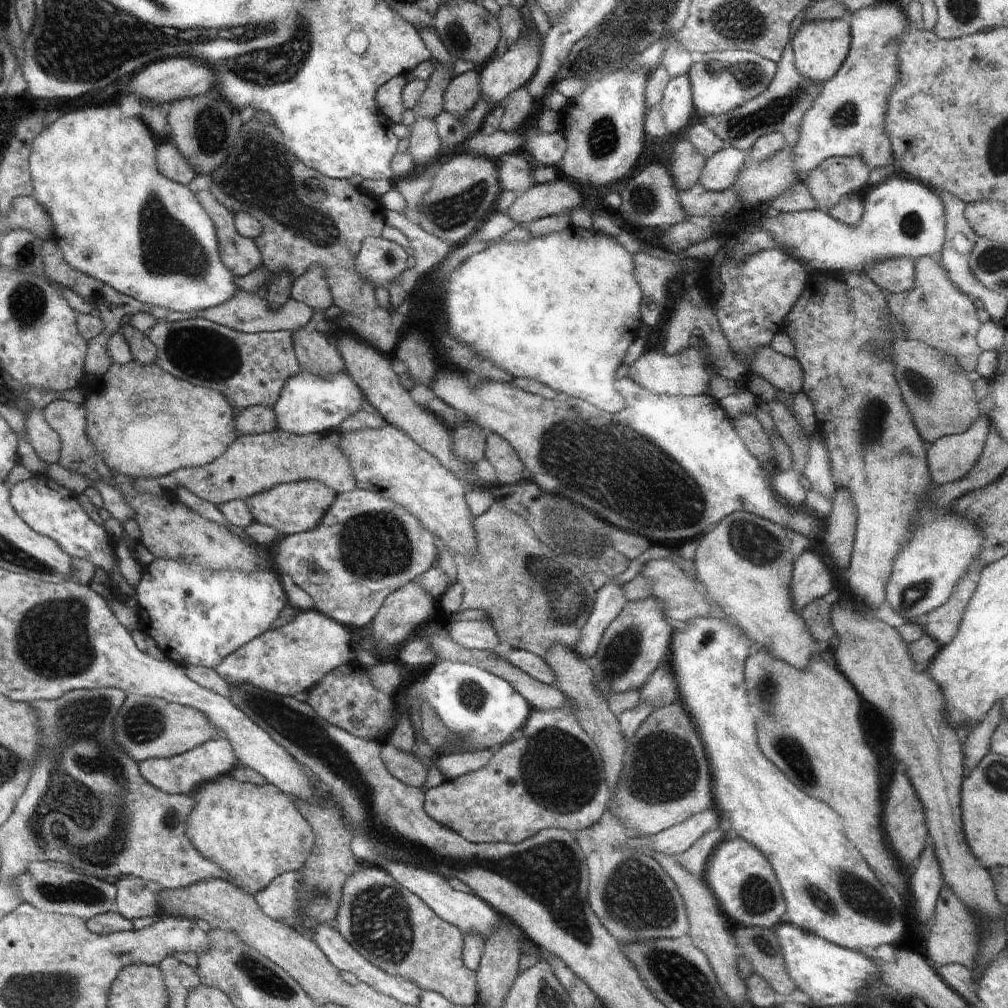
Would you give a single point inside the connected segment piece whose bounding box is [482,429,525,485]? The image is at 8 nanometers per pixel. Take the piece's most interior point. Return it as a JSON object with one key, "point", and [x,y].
{"point":[508,467]}

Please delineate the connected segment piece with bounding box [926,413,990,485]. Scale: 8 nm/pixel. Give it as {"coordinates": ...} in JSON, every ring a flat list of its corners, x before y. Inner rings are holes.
{"coordinates":[[982,413,965,431,927,445,927,468,935,485,957,482,968,475,982,453,990,420]]}

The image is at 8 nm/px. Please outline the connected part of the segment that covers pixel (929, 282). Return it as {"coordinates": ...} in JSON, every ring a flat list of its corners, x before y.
{"coordinates":[[924,256,914,260,914,265,913,290,909,294,894,294,894,302,890,302,887,308,908,327,908,339,921,340,934,349,954,355,963,368,974,371,979,355,983,352,976,343,981,322,974,302,962,291,958,291,938,259]]}

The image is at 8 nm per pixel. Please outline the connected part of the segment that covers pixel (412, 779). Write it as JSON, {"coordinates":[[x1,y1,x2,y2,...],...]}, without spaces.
{"coordinates":[[382,742,381,745,382,762,384,762,389,773,402,784,414,786,414,788,423,787,428,770,415,756,413,750,400,751,399,748,388,742]]}

